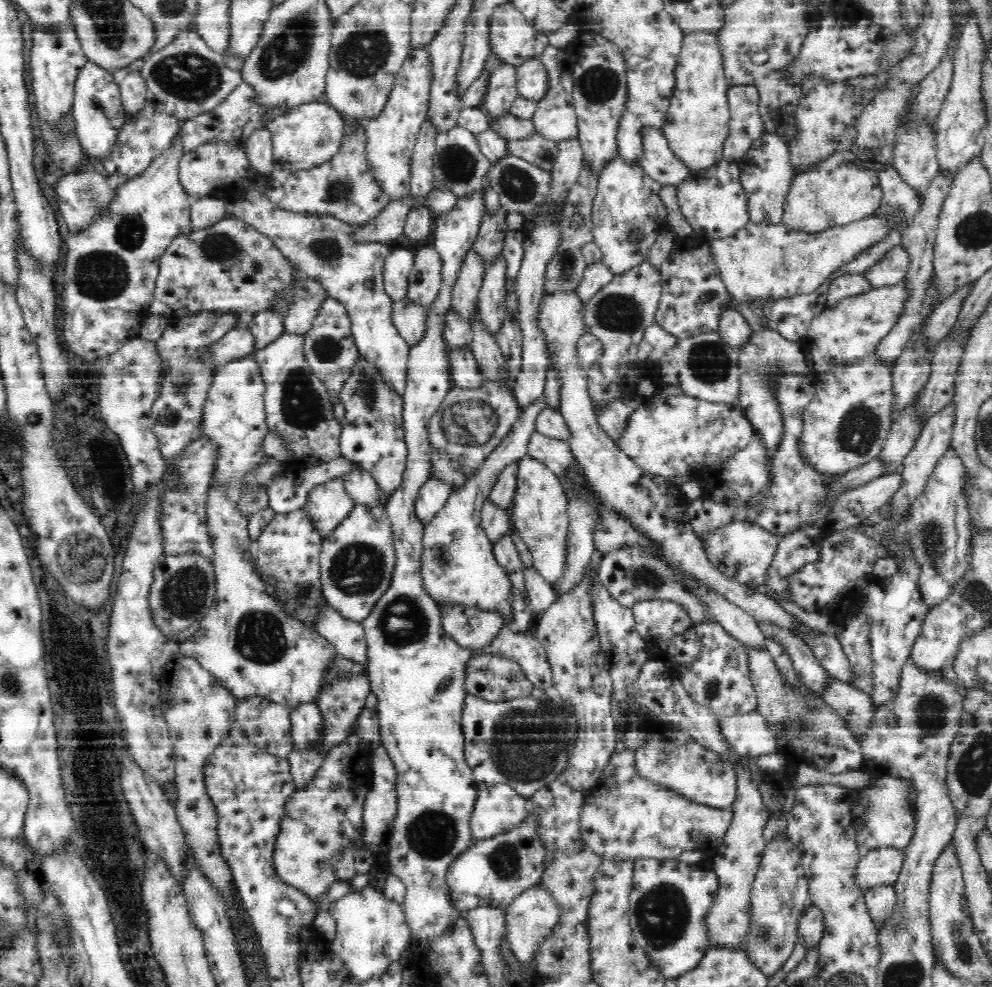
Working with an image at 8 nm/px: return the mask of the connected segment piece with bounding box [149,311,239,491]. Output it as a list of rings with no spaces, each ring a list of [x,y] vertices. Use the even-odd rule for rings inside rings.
[[[206,311],[196,313],[196,322],[180,322],[164,332],[155,344],[155,357],[160,368],[157,397],[151,404],[149,417],[152,432],[159,440],[164,460],[163,480],[172,491],[188,491],[189,484],[181,474],[183,456],[188,446],[204,436],[204,414],[207,413],[208,394],[211,392],[220,365],[216,363],[215,346],[239,328],[237,313]]]

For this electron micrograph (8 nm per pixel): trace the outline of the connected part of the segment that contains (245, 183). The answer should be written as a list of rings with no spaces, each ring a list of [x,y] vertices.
[[[224,141],[206,142],[190,152],[183,151],[178,163],[177,175],[191,200],[216,195],[229,204],[234,204],[238,200],[250,202],[248,194],[252,194],[254,198],[264,198],[268,196],[268,186],[270,186],[269,175],[258,171],[258,168],[252,165],[244,146]]]

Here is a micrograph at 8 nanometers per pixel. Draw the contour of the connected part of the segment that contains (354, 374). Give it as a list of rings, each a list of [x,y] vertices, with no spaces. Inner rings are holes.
[[[359,353],[343,382],[340,400],[345,415],[339,420],[339,447],[343,458],[364,466],[376,483],[392,496],[403,482],[408,461],[404,434],[404,397],[384,378],[383,370]]]

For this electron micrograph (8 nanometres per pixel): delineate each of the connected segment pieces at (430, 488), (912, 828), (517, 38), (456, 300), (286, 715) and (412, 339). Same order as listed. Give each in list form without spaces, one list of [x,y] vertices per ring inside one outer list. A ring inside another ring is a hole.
[[[430,478],[429,482],[420,490],[415,501],[414,517],[418,519],[422,527],[426,527],[432,522],[450,496],[448,487],[437,481],[432,481]]]
[[[891,776],[878,777],[878,785],[871,787],[860,796],[870,803],[868,808],[868,826],[858,834],[859,853],[878,847],[900,847],[905,849],[916,836],[915,799],[917,794],[910,779],[898,779]]]
[[[512,2],[496,6],[489,24],[490,51],[498,61],[518,66],[526,58],[539,56],[541,49],[549,46],[548,38],[539,36]]]
[[[472,247],[464,254],[464,260],[460,262],[456,271],[451,288],[451,308],[456,309],[466,320],[475,300],[478,299],[486,264],[485,257]]]
[[[253,694],[237,699],[235,720],[244,727],[251,742],[256,743],[266,754],[287,759],[295,749],[292,739],[292,712],[294,710],[286,705]]]
[[[404,297],[394,301],[393,306],[392,320],[406,344],[410,347],[422,344],[428,338],[432,304],[418,304],[414,299]]]

